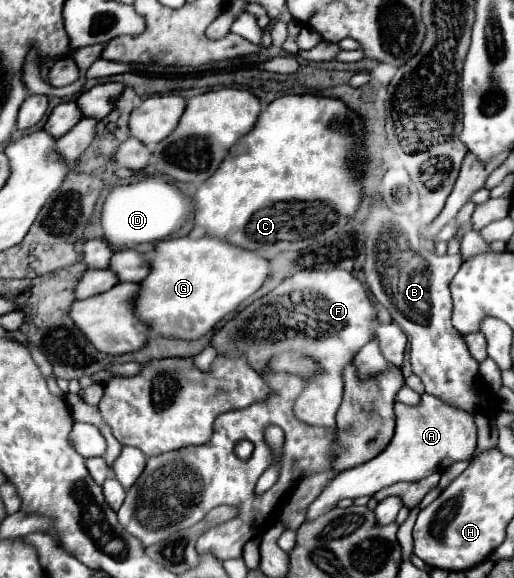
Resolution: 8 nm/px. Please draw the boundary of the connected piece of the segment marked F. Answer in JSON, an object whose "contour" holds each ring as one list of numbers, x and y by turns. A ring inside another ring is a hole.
{"contour":[[306,269,306,271,300,271,300,273,284,279,274,291,270,291,262,299,256,299,254,303,250,303,244,311,236,313,236,317,232,321,228,321,228,325,224,325,214,335,212,345,218,349,220,355,232,355,232,357,246,355,250,365,258,373,262,373,266,369,266,363,274,353,280,353,284,349,300,349,300,353,310,353,316,361,320,361,324,373,322,373,322,377,312,379,306,385,306,389,294,403,294,413,302,423,332,427,338,405,342,401,342,389,344,389,342,375,340,375,342,367,358,353,360,347,364,347,370,339,376,337,374,321,376,321,374,305,370,303,362,283,358,279,354,279,348,271,342,271,342,269,308,271]]}

